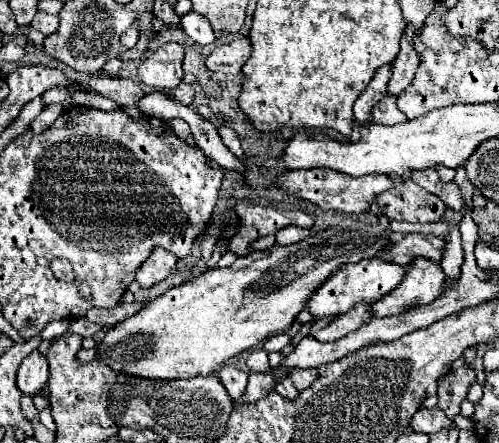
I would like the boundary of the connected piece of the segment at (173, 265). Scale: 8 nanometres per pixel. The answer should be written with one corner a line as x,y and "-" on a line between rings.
155,248
151,252
151,256
137,270
135,280
141,284
141,288
151,288
151,286
163,282
173,272
177,272
177,258
163,248

